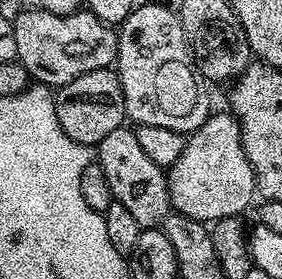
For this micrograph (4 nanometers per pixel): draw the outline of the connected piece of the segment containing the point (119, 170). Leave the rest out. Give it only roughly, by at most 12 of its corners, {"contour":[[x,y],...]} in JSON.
{"contour":[[119,126],[99,142],[115,201],[139,226],[172,213],[167,170],[138,133]]}

